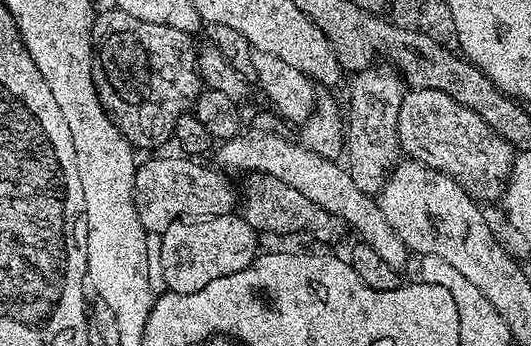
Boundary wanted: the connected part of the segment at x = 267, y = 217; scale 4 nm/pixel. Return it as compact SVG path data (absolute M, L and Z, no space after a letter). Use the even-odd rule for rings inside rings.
M254 171L248 179L249 196L246 199L244 196L243 199L243 217L253 231L266 231L269 235L301 235L306 231L321 243L337 243L341 239L341 234L347 231L346 223L337 215L327 213L327 209L315 205L315 201L307 201L307 197L299 193L299 189L289 187L283 181L279 181L279 177Z

